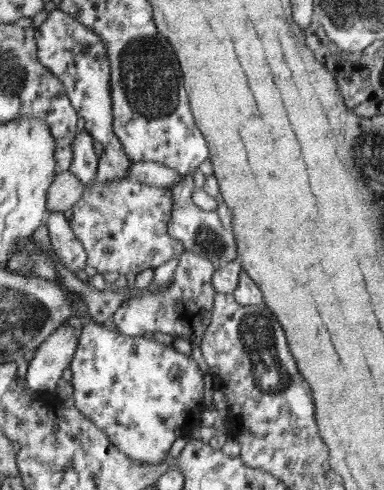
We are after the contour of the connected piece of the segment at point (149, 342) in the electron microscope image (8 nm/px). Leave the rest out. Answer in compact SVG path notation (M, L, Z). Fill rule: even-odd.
M91 320L82 328L69 367L73 372L74 408L104 431L111 442L131 460L143 466L157 466L169 459L168 452L174 442L201 425L202 413L207 409L208 373L200 369L200 362L196 362L192 354L174 349L172 344L164 345L164 342L155 341L152 335L131 337L104 327L102 322Z

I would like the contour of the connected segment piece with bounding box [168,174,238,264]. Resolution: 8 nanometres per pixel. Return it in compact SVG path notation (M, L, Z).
M192 174L185 175L176 185L172 187L174 207L172 207L172 218L168 222L168 233L172 238L177 238L183 244L185 250L190 250L206 258L212 258L212 262L220 260L221 264L232 262L237 258L238 244L235 234L229 228L226 229L220 223L216 210L202 210L193 204L193 178Z

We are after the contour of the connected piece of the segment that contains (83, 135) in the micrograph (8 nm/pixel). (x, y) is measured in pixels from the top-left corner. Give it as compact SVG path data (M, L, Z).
M82 130L76 134L75 140L71 143L74 156L69 170L86 186L95 182L99 168L99 156L94 151L93 139L94 136L90 131Z

